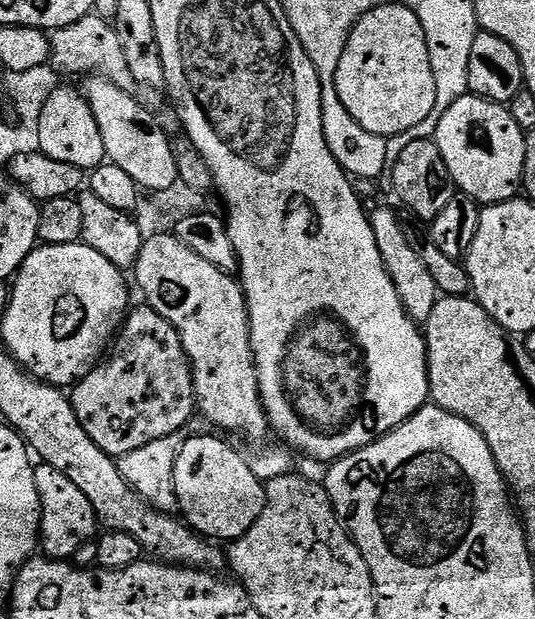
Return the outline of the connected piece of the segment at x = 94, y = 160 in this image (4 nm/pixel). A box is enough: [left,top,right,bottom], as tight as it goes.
[39,85,105,173]

